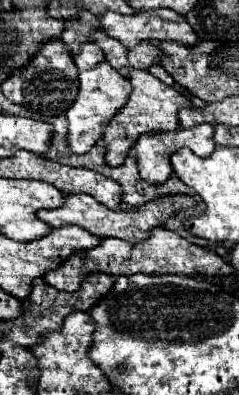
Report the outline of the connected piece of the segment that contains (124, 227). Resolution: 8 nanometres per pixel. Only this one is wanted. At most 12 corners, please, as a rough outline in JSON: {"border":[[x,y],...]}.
{"border":[[88,194],[40,210],[54,228],[74,224],[100,238],[144,242],[154,226],[196,208],[184,194],[140,208],[106,208]]}

